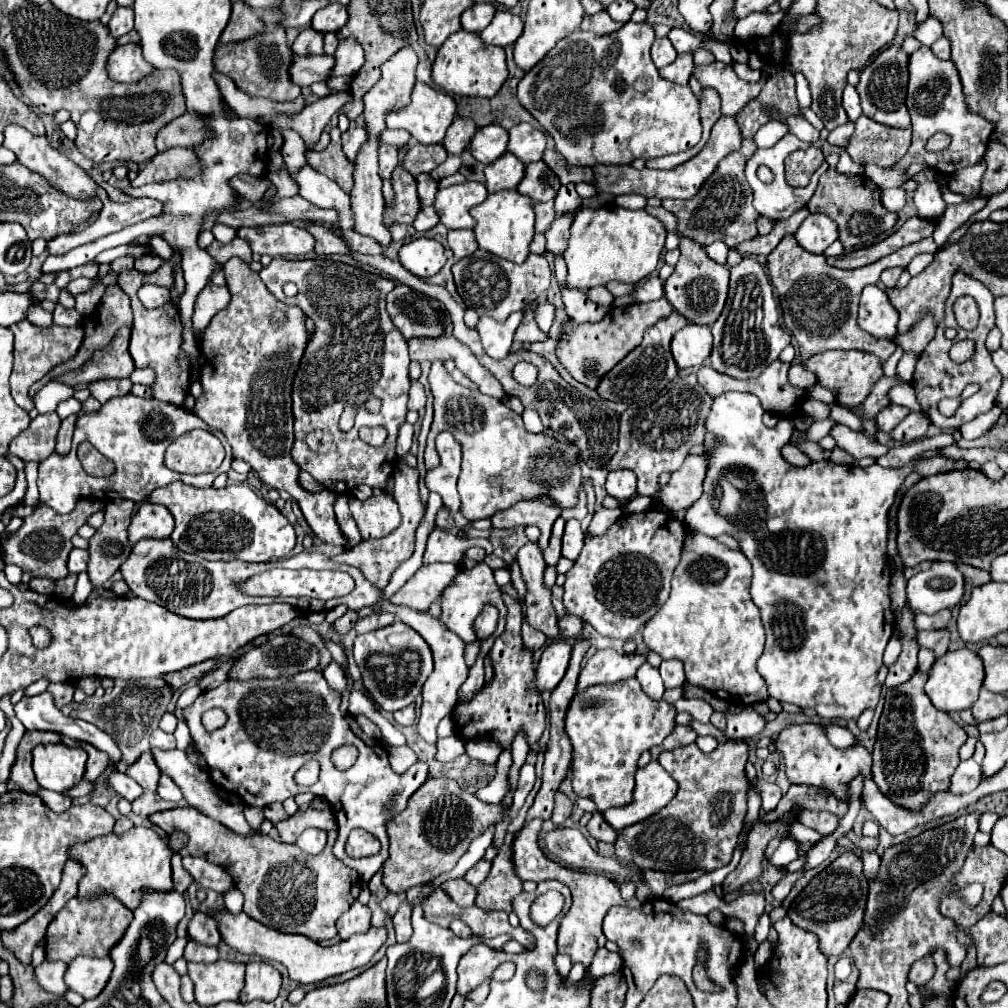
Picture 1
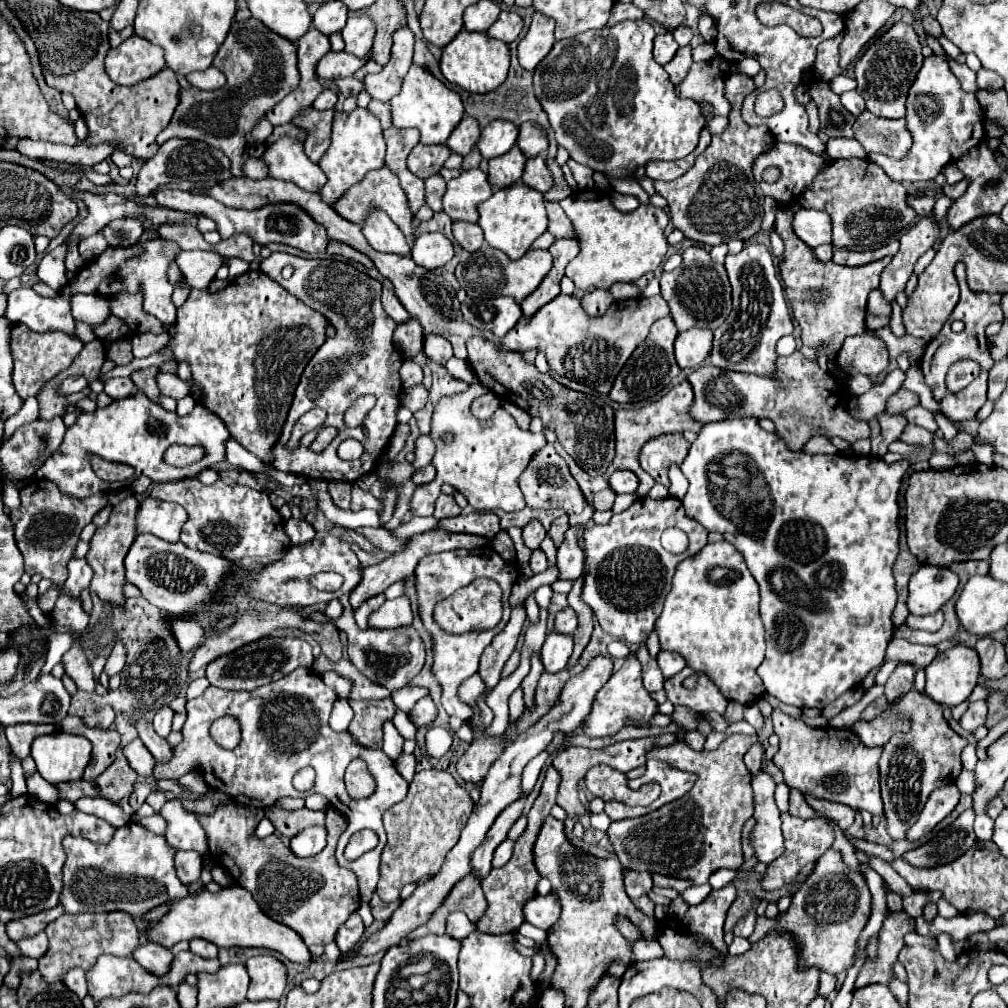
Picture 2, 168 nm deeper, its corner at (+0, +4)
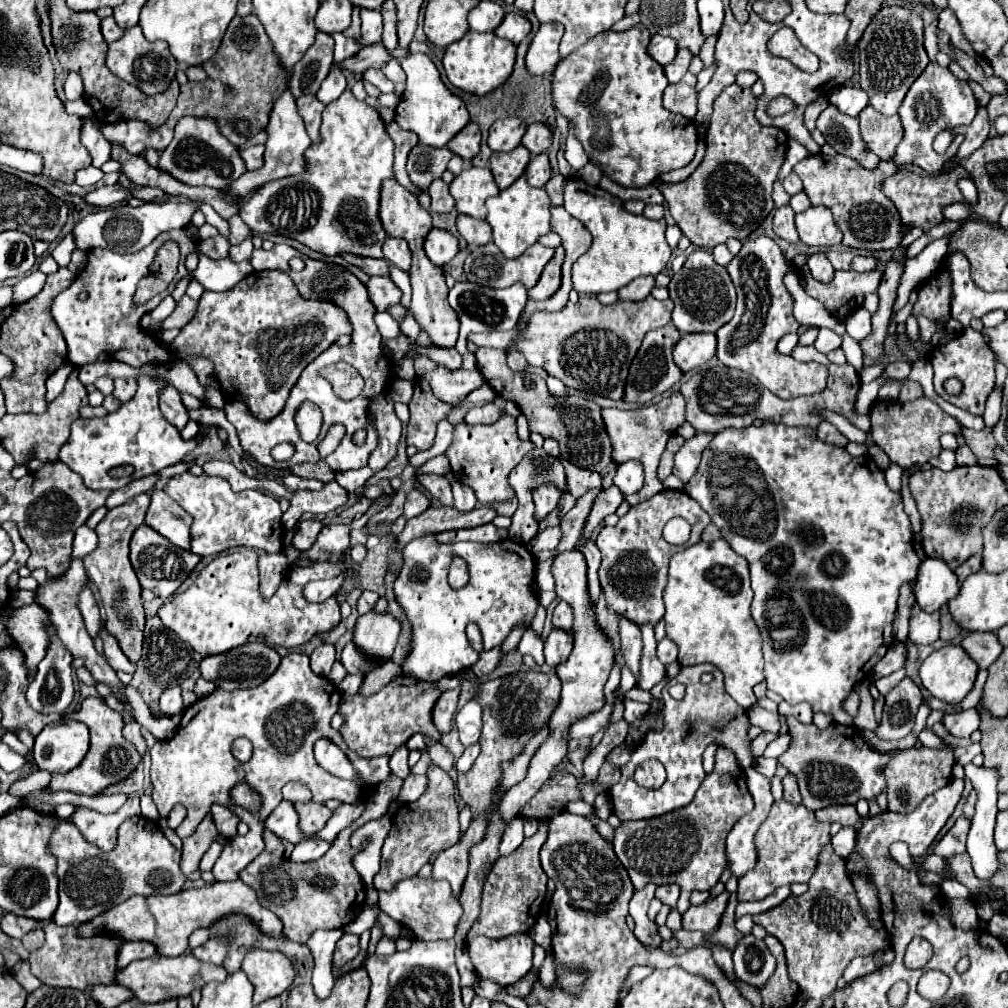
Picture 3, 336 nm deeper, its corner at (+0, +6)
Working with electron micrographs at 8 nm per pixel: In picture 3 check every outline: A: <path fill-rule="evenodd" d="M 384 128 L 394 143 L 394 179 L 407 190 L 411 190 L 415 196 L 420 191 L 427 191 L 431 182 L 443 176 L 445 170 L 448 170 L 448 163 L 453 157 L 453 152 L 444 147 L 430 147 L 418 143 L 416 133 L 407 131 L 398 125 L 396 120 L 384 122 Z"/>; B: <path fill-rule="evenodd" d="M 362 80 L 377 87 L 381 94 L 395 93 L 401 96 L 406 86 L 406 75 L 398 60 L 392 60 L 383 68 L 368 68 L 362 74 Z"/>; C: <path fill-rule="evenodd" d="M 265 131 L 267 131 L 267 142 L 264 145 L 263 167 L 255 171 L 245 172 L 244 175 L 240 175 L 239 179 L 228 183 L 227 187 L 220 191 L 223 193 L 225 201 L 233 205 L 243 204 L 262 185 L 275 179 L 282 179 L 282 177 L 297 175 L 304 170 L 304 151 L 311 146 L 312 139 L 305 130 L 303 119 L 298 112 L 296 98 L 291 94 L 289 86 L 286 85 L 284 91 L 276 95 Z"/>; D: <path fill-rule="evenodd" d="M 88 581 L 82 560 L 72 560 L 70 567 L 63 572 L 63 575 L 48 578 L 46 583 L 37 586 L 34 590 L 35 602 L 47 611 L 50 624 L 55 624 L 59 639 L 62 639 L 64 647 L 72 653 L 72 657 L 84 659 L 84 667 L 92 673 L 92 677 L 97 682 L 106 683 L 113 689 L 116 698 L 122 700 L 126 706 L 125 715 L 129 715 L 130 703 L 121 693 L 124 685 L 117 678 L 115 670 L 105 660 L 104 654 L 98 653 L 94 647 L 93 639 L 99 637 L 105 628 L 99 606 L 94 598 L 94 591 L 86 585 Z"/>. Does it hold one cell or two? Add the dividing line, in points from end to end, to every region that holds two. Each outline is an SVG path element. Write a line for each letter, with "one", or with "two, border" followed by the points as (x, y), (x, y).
A: two, border (418, 143), (408, 153), (405, 161), (405, 170), (410, 182), (420, 190)
B: two, border (382, 68), (382, 72), (392, 81), (394, 91)
C: one
D: two, border (86, 585), (78, 595), (77, 604), (84, 627), (92, 639)

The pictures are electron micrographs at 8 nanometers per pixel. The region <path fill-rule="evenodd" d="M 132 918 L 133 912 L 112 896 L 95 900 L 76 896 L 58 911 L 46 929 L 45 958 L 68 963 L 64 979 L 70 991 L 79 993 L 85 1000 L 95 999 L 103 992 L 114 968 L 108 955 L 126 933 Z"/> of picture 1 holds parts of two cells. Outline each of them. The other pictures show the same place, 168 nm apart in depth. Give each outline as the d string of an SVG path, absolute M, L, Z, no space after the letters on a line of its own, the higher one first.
M100 896L95 900L87 898L70 899L55 919L47 926L44 940L45 958L72 963L76 957L103 958L110 954L126 933L133 918L133 912L112 896Z
M76 957L72 963L68 963L67 972L64 979L66 979L68 989L79 993L85 1000L95 999L103 992L104 986L107 985L108 978L111 977L114 964L112 960L107 957Z

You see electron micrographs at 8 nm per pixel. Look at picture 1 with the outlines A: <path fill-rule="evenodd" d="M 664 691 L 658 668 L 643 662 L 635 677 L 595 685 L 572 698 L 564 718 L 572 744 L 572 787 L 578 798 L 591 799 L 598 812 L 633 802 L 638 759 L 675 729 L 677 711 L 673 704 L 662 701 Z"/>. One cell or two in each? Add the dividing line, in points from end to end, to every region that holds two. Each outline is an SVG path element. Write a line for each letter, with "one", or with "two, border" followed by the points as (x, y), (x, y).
A: two, border (635, 677), (640, 687), (649, 696), (661, 700)

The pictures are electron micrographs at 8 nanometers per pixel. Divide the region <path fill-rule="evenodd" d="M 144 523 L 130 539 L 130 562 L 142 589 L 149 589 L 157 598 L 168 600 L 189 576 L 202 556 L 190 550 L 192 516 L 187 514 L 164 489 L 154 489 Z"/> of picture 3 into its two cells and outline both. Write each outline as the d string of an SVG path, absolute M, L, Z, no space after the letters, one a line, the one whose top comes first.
M154 489L144 523L181 549L190 550L192 516L164 489Z
M145 523L135 529L130 539L130 562L142 589L149 589L162 601L174 596L176 590L189 576L189 572L198 565L201 558L202 556L192 553L191 550L173 545Z

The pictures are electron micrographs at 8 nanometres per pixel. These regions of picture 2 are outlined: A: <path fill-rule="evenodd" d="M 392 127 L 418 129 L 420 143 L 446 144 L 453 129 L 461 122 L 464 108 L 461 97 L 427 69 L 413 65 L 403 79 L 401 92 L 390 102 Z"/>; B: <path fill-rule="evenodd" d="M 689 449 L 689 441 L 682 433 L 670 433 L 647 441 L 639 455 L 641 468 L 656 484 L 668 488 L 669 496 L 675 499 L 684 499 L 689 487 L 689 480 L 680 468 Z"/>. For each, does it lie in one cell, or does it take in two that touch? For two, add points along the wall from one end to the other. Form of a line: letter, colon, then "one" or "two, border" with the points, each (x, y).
A: one
B: two, border (679, 466), (673, 464), (668, 469), (669, 487)

